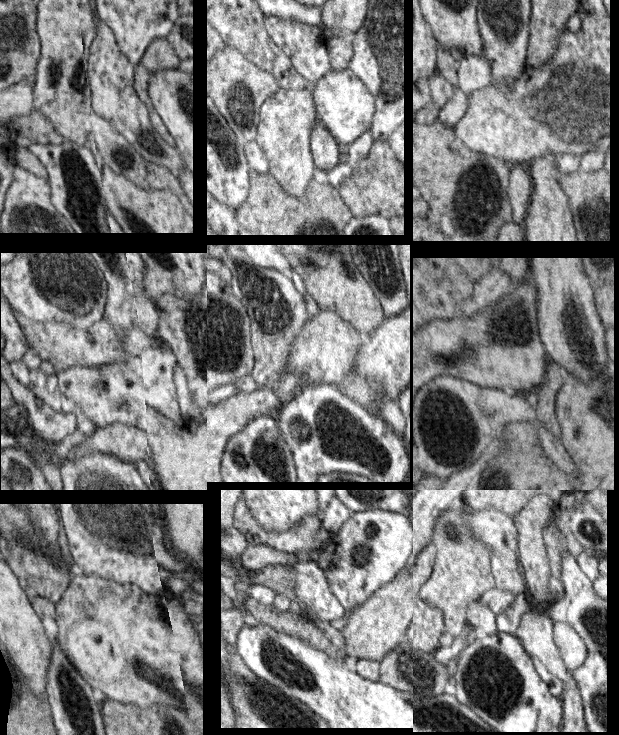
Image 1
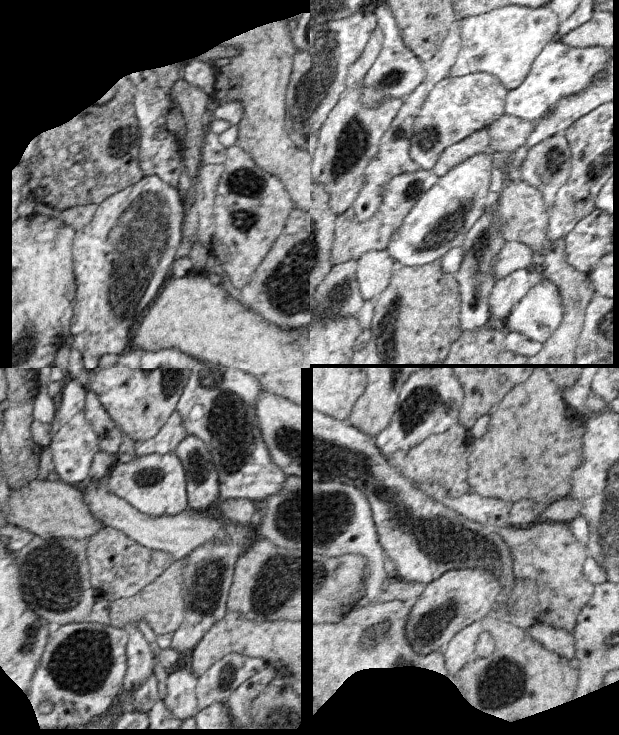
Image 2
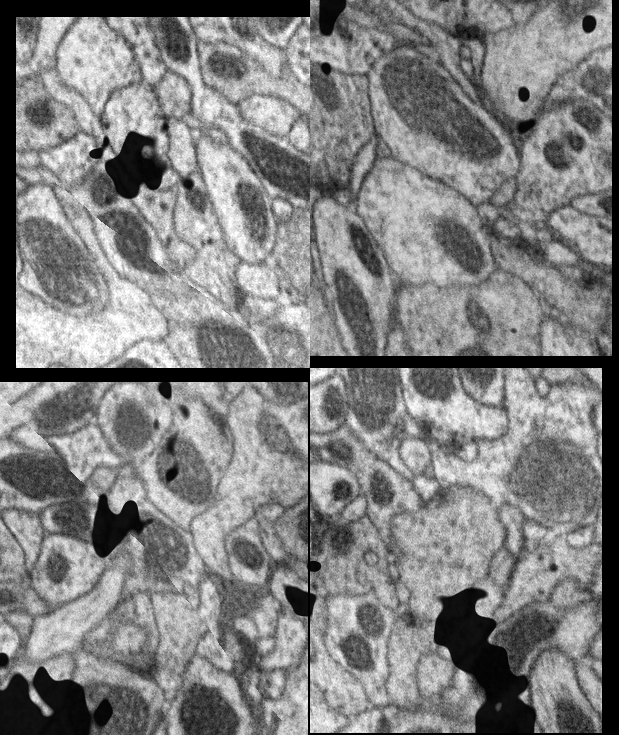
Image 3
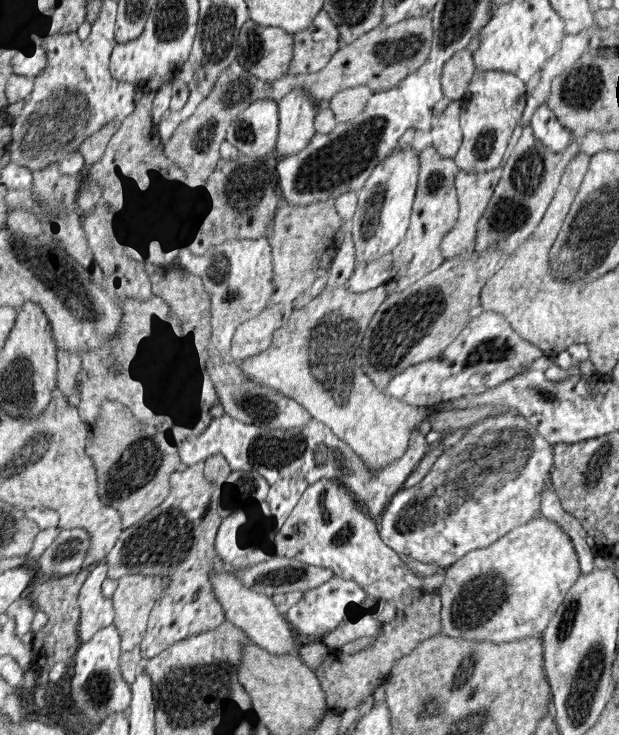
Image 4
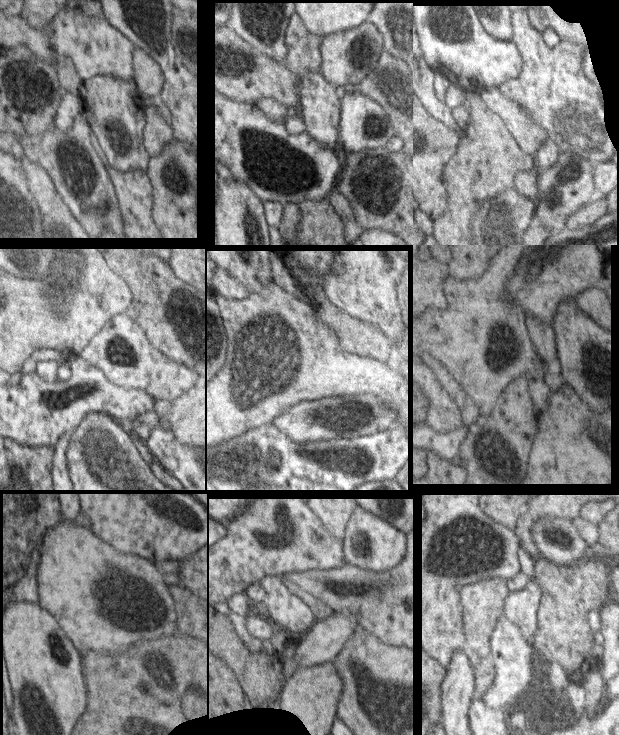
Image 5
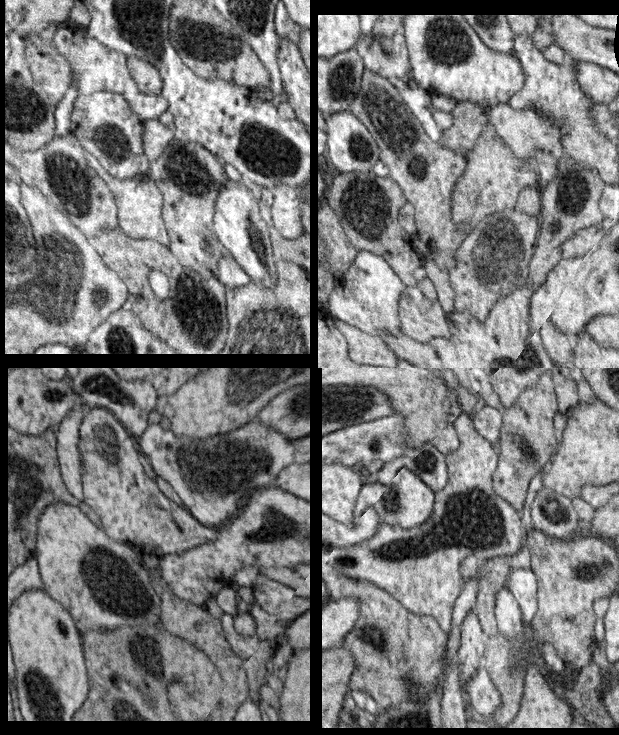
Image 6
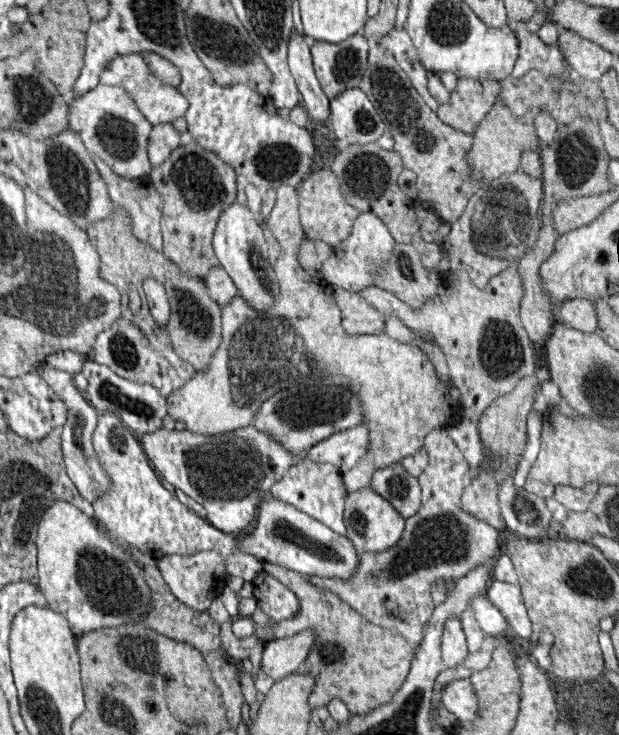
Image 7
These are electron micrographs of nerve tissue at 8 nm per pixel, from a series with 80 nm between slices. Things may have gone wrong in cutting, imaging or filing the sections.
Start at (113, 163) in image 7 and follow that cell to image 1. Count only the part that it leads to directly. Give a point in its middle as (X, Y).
(111, 75)

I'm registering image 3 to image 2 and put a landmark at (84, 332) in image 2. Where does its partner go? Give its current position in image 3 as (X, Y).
(485, 194)

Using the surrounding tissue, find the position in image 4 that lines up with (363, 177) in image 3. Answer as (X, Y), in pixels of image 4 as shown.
(567, 541)

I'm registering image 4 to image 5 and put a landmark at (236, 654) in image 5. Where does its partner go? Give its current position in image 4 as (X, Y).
(390, 656)

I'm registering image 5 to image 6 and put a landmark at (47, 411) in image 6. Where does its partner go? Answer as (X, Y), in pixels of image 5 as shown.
(42, 415)

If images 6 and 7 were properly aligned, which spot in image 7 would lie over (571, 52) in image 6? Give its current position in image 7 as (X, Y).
(571, 31)

